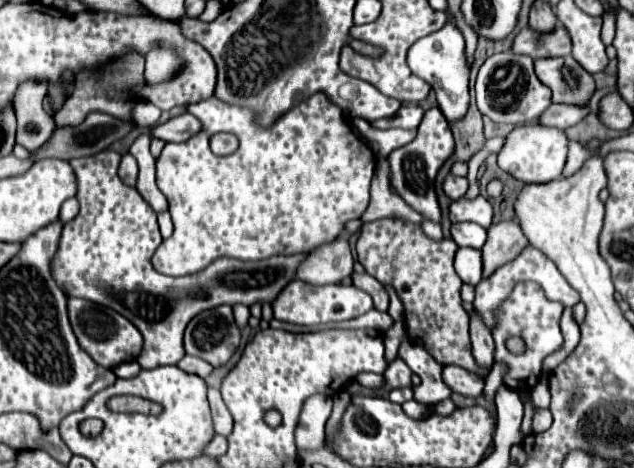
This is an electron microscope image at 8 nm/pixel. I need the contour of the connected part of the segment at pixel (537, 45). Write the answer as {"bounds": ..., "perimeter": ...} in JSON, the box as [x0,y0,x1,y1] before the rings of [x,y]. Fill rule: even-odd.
{"bounds":[512,27,572,59],"perimeter":[[[526,27],[516,35],[512,49],[514,53],[530,55],[532,59],[540,59],[540,57],[568,55],[572,51],[572,45],[570,45],[570,37],[564,27],[558,27],[548,35],[540,35]]]}

